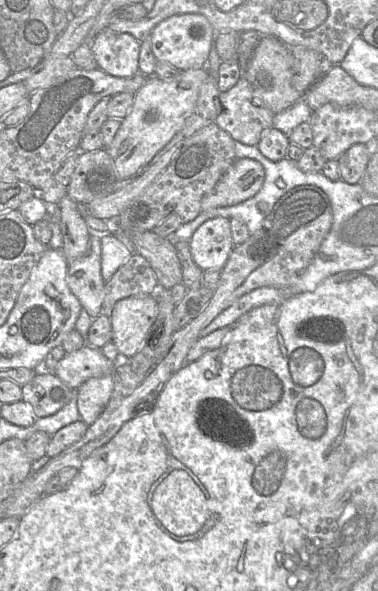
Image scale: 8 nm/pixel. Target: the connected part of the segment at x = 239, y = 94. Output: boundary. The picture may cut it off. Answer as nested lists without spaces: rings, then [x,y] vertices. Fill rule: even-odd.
[[[245,77],[231,89],[220,92],[219,100],[221,111],[215,122],[237,142],[257,146],[262,132],[273,127],[275,113],[254,95]]]

